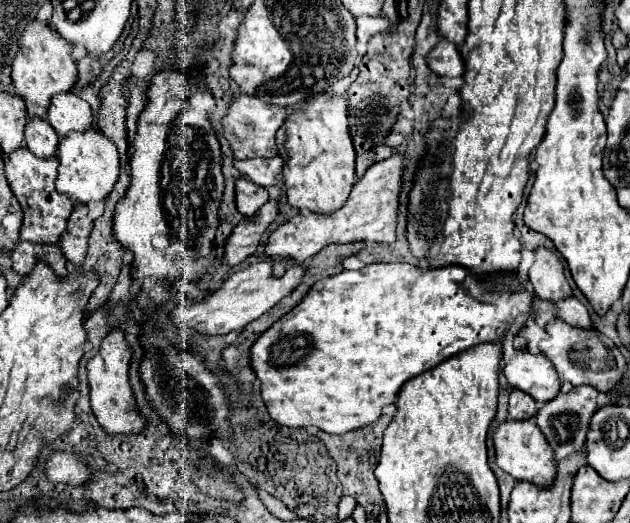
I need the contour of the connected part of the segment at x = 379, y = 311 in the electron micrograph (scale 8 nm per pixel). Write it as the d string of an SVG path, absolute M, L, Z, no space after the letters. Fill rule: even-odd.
M368 264L360 270L342 270L340 274L332 276L332 278L324 278L324 280L318 280L310 290L308 294L304 296L304 300L292 308L292 312L284 314L278 324L272 324L272 328L264 330L260 334L260 338L256 340L256 344L250 348L250 364L252 364L252 370L256 374L256 378L260 380L260 390L262 390L262 400L272 416L272 420L276 420L278 424L282 426L300 426L300 428L308 428L308 426L316 426L318 430L322 432L328 432L328 434L344 434L344 432L350 432L350 430L356 430L356 428L362 428L366 424L372 424L374 420L380 418L382 414L382 408L386 404L394 404L396 402L396 394L398 390L402 388L402 384L430 368L434 368L436 364L440 364L442 360L454 356L456 352L460 350L466 350L466 348L472 348L472 346L478 346L482 342L496 342L496 338L502 342L504 346L504 374L508 378L508 382L530 394L536 402L540 404L546 404L550 402L552 398L558 396L560 392L560 378L552 366L552 362L544 356L544 354L530 354L528 350L514 350L512 346L512 340L514 340L514 334L526 326L526 320L530 316L530 310L532 310L532 294L524 290L524 282L518 280L516 272L512 274L498 274L498 276L488 276L488 278L476 278L474 274L470 274L466 268L460 268L460 266L446 266L446 268L436 268L436 270L422 270L422 268L416 268L416 266L410 266L410 264ZM512 308L518 308L518 316L516 320L512 320Z

